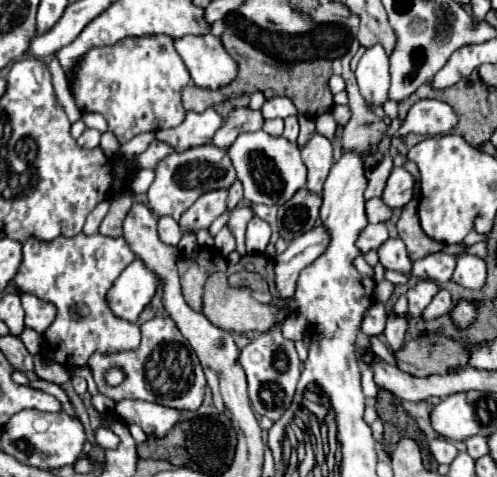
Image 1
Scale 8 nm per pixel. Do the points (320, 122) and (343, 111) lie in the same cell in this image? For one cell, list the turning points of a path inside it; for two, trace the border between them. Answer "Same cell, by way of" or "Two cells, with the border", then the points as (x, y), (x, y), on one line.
Two cells, with the border (331, 112), (332, 116), (334, 117), (335, 123), (337, 123), (338, 128), (340, 130)

